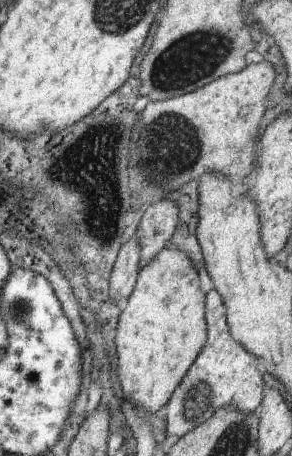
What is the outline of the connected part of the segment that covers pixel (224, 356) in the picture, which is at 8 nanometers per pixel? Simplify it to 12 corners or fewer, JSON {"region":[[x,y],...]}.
{"region":[[218,290],[209,340],[166,408],[184,437],[222,406],[262,402],[258,356],[234,338]]}

